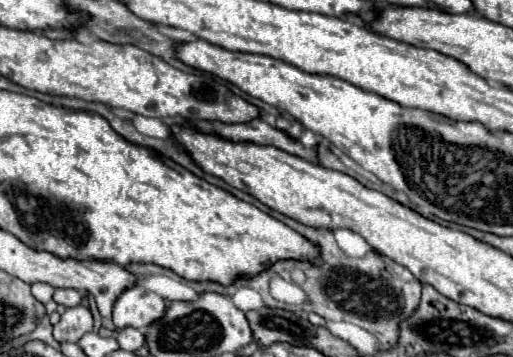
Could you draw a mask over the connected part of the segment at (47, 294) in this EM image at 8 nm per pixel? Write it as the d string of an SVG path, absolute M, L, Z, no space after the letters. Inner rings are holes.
M34 283L32 285L32 295L40 301L40 303L46 303L52 299L52 287L46 285L46 283Z

